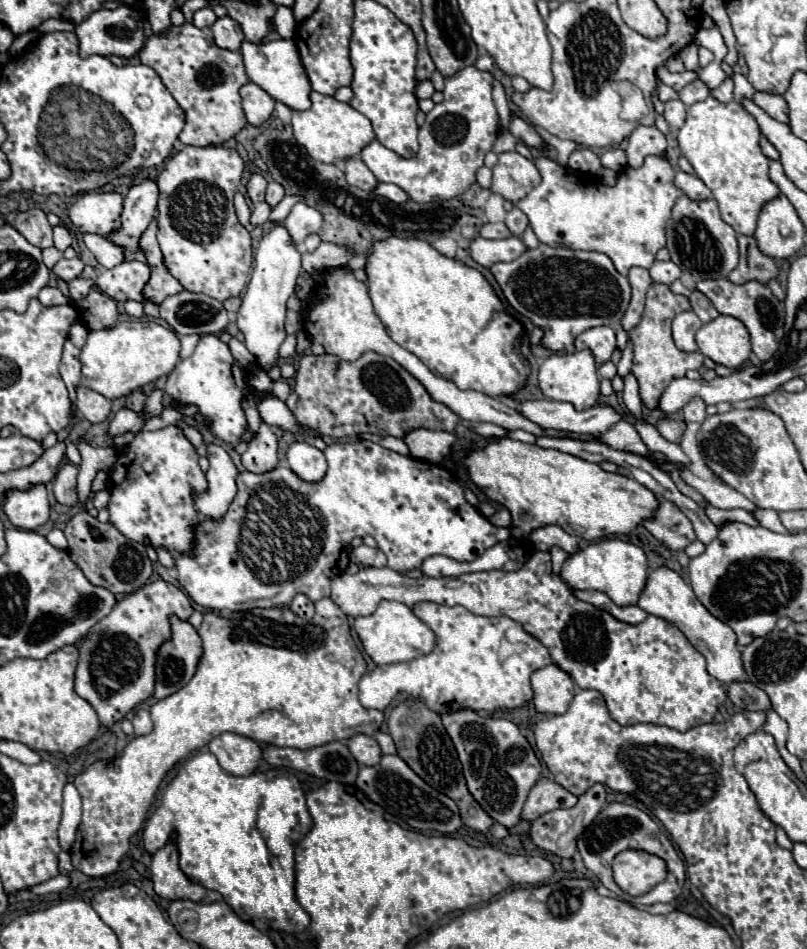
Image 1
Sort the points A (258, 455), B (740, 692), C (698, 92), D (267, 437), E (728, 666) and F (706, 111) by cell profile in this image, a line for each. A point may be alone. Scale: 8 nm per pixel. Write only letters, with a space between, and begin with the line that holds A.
A D
B
C
E
F

